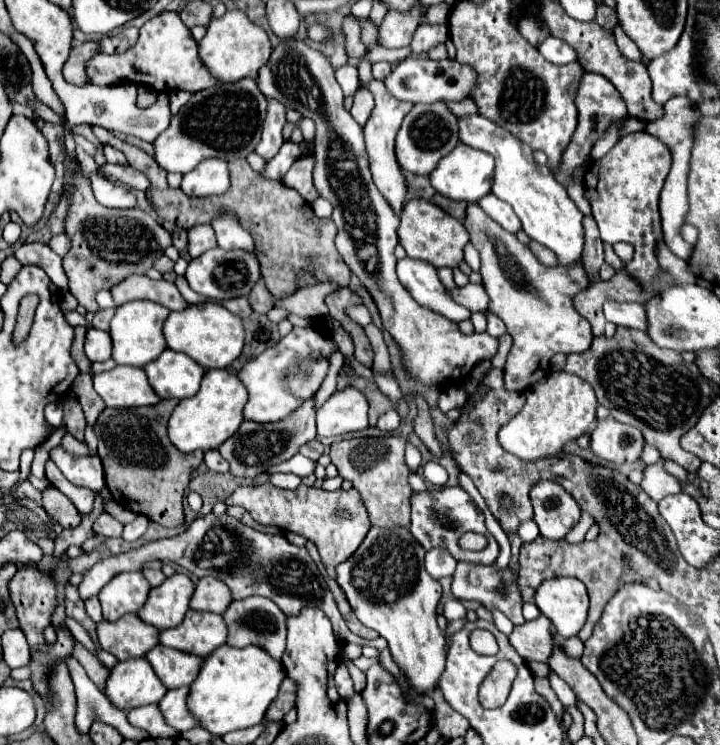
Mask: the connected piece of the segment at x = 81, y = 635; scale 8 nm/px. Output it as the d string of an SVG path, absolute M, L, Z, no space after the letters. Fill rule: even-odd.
M67 619L67 623L65 623L67 627L69 627L69 631L73 633L73 637L91 653L91 655L95 655L95 651L97 651L97 645L91 641L91 637L87 635L87 631L77 623L77 621L73 621L73 619Z

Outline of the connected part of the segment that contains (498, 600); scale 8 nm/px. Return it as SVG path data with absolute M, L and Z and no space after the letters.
M459 561L457 571L453 575L453 583L451 583L451 593L459 601L479 601L487 611L497 609L497 611L505 613L513 621L513 625L525 623L525 619L521 615L523 599L521 599L521 591L517 585L517 573L509 567L499 571L495 565L477 565L477 563Z

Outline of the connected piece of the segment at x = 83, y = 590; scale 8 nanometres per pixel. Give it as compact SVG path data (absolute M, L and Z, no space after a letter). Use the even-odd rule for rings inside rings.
M227 513L201 515L189 525L189 529L185 533L181 533L177 537L159 539L159 541L147 543L145 547L141 547L137 551L101 559L97 565L93 565L85 573L85 579L79 583L81 599L89 599L89 597L97 595L109 583L109 579L113 579L117 573L137 571L143 563L155 561L155 559L157 561L173 561L197 577L211 575L211 577L223 581L231 589L233 599L245 599L249 595L269 597L271 601L275 601L279 605L279 609L285 611L285 615L297 615L309 603L311 607L323 609L323 613L329 619L333 619L333 631L341 643L357 643L361 647L369 645L369 647L377 647L379 651L383 647L387 647L387 641L381 637L375 641L369 641L369 639L361 639L361 637L353 635L347 629L347 625L345 625L345 621L343 621L343 617L341 617L341 613L339 613L339 609L329 593L329 587L327 587L323 575L319 573L317 565L313 563L313 559L309 557L305 547L297 547L297 545L289 543L285 539L285 535L261 533L261 531L241 523L239 519L229 517ZM269 573L279 573L279 587L273 587L267 581Z

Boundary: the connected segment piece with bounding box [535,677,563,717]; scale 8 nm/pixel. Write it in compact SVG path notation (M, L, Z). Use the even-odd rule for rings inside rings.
M535 677L535 689L537 689L539 695L543 695L543 697L549 701L549 705L553 707L553 711L557 713L557 717L561 717L561 715L563 715L563 705L561 705L561 701L557 699L557 695L553 693L549 681L547 681L547 679L539 679L539 677Z

